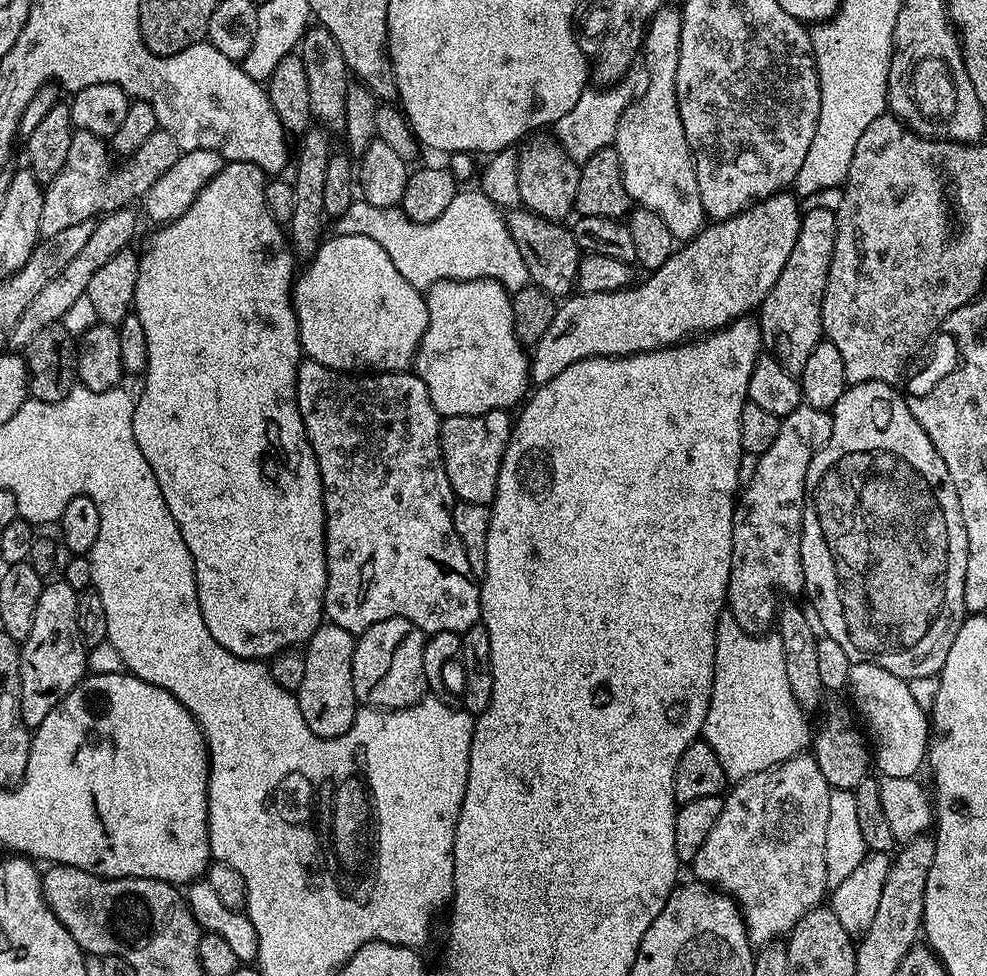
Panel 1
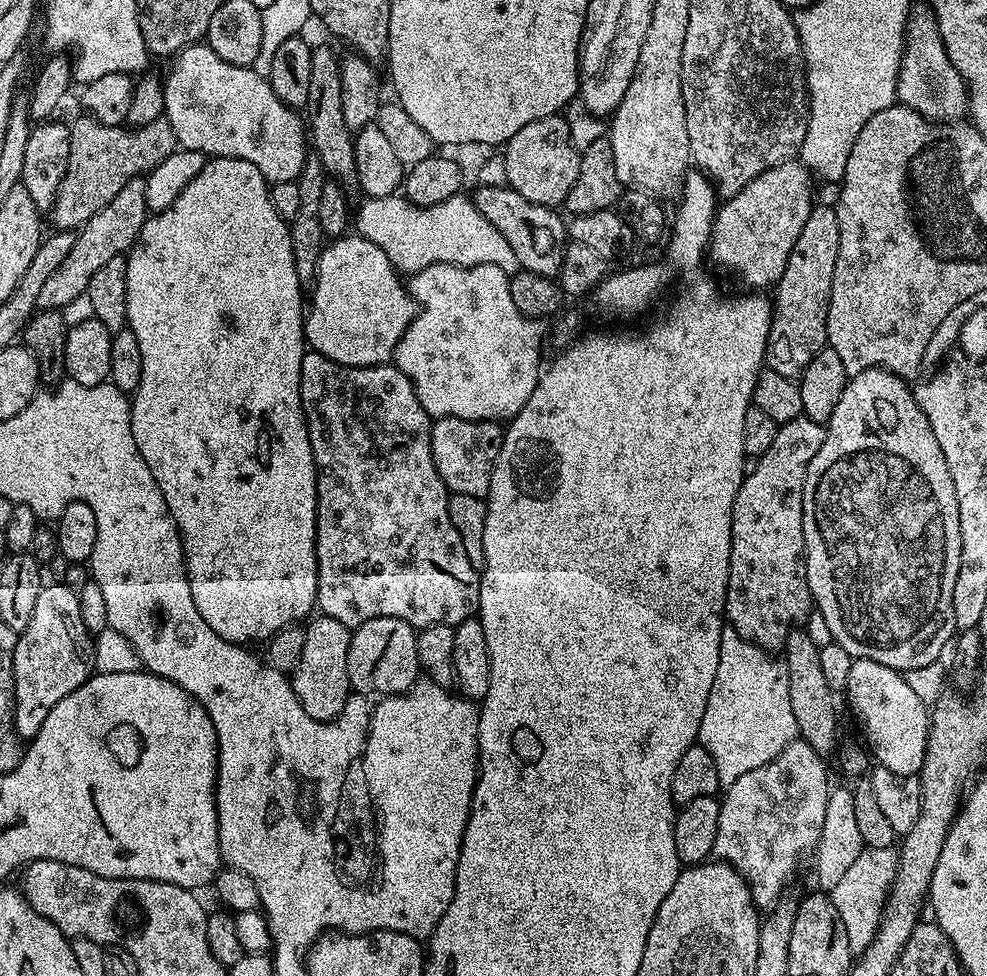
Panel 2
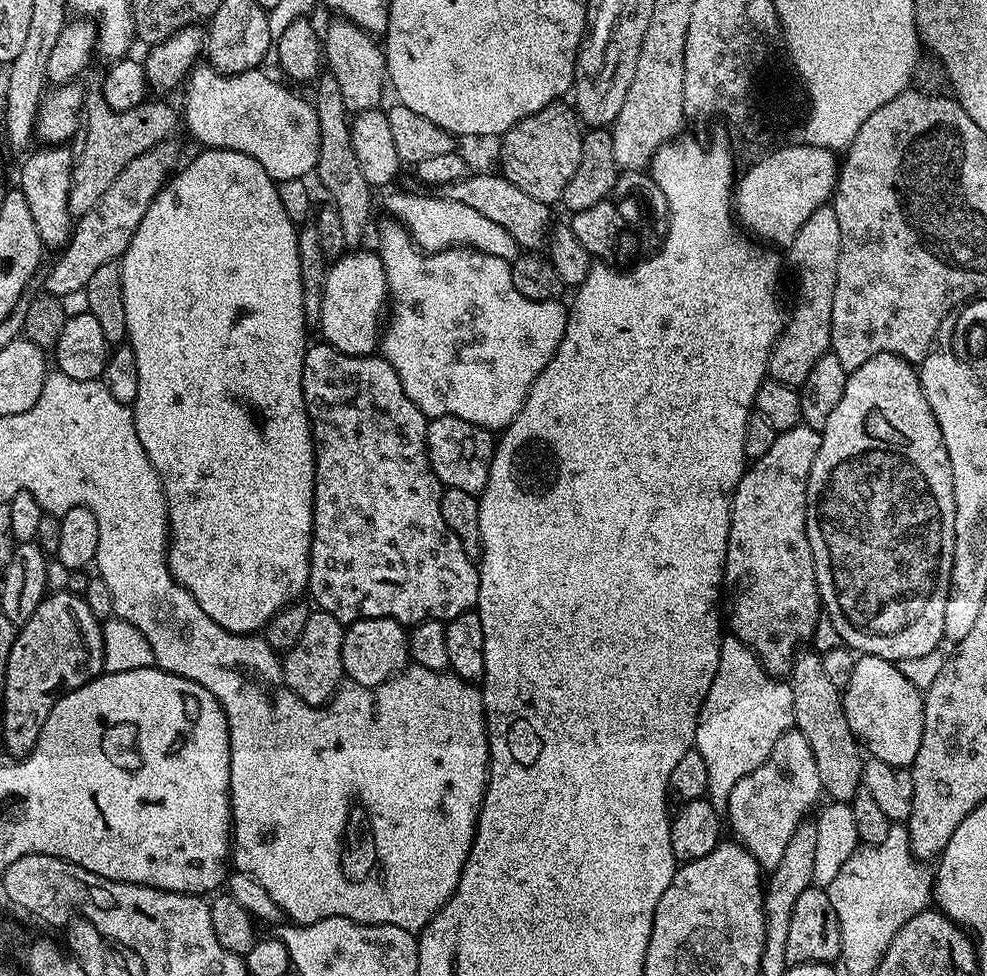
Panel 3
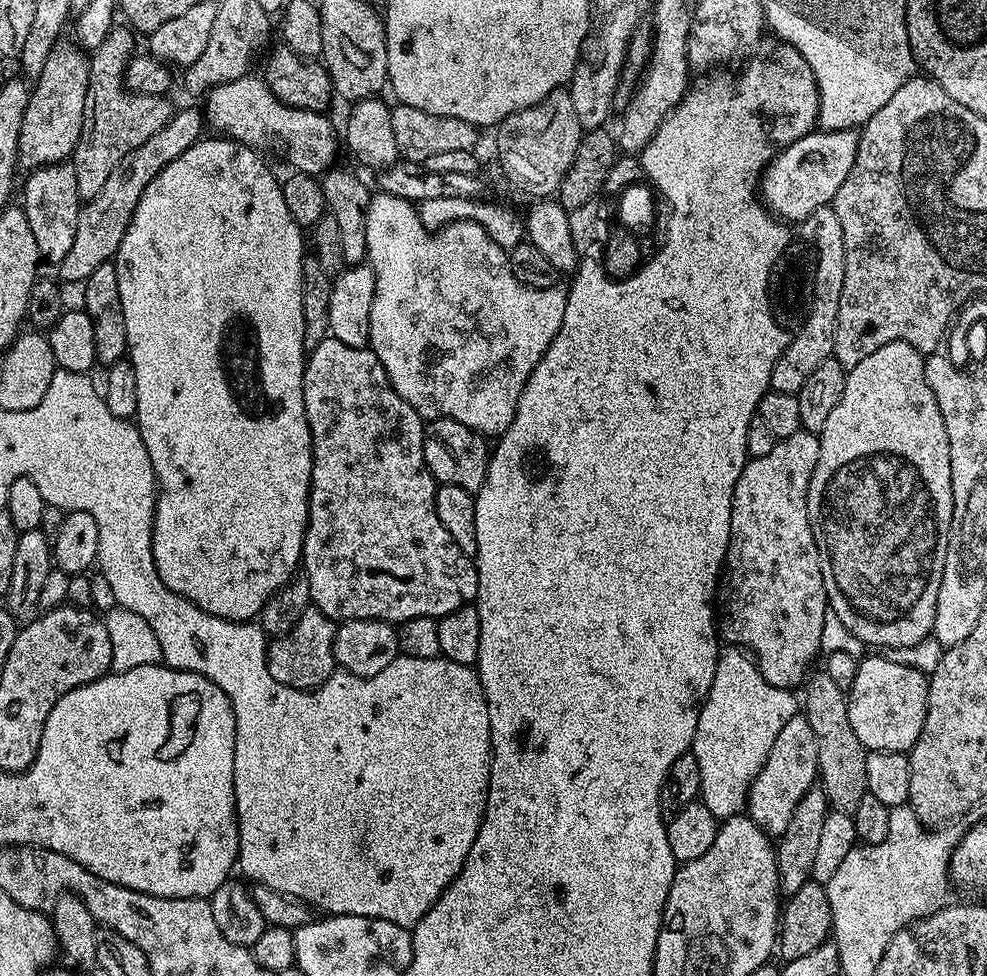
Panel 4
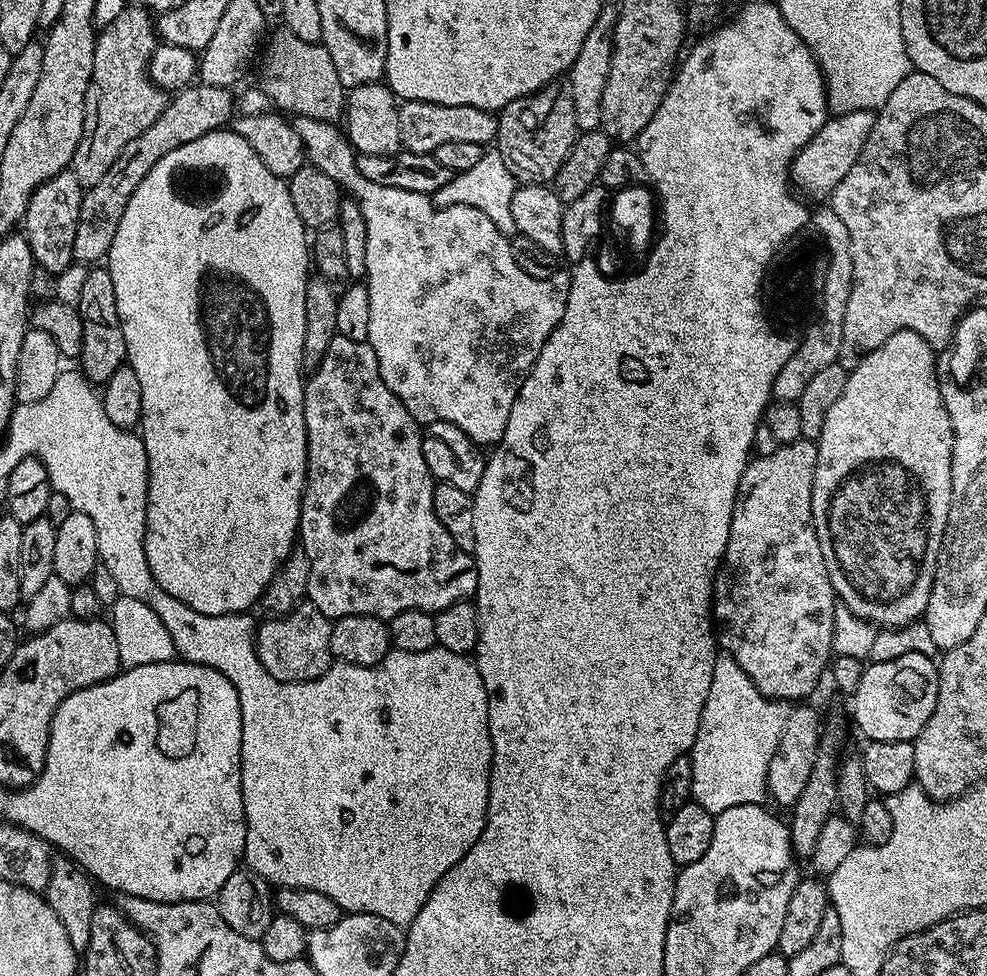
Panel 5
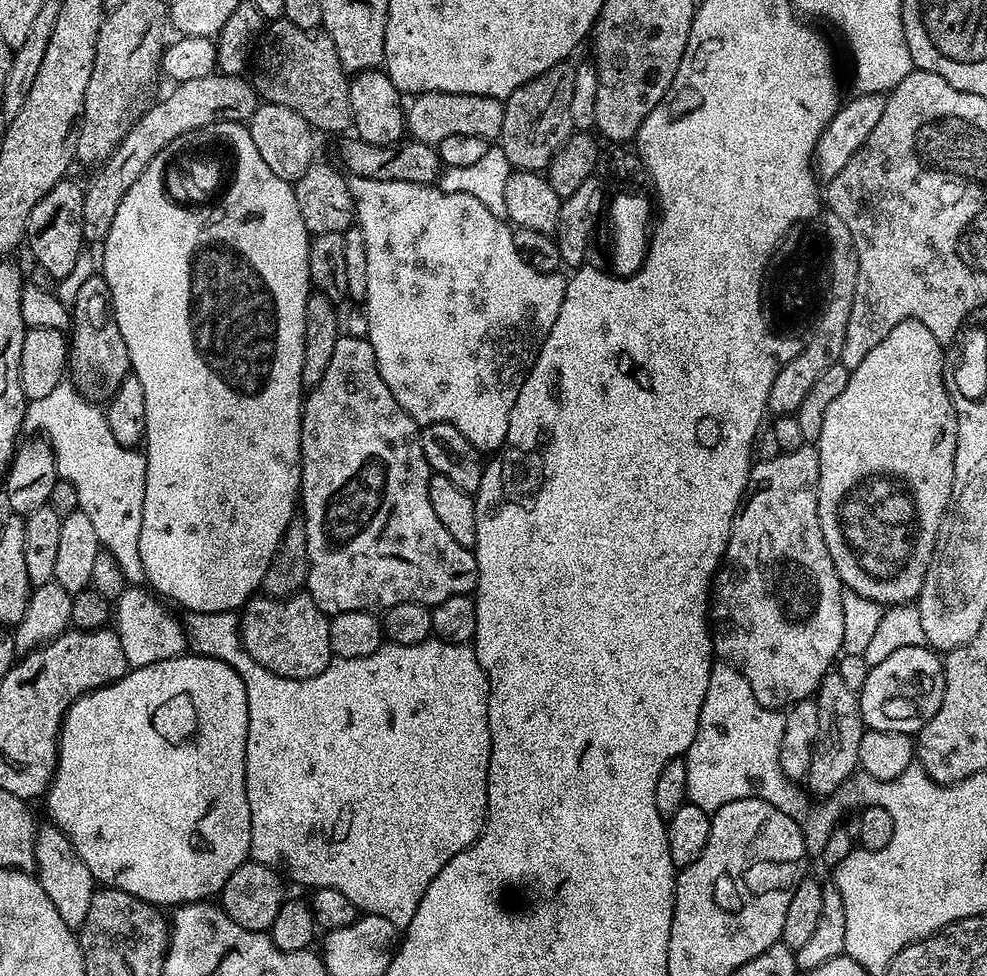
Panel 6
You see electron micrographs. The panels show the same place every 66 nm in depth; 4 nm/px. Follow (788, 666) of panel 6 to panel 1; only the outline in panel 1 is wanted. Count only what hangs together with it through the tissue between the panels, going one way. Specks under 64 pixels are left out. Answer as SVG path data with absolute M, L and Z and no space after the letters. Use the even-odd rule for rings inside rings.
M801 403L798 410L782 417L778 426L778 438L759 456L757 470L748 484L743 485L736 501L732 523L732 561L728 579L727 611L736 619L738 626L751 636L767 633L773 627L778 611L776 592L803 593L802 574L802 526L804 525L804 487L810 462L816 452L830 438L832 418L828 412Z

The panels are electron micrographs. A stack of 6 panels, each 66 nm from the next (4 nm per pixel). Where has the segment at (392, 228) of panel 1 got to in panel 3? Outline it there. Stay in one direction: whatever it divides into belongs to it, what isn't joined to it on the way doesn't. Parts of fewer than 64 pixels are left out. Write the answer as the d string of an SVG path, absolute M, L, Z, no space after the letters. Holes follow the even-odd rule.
M392 192L384 200L384 208L389 217L403 224L404 229L412 235L413 244L421 252L444 252L448 248L467 246L509 262L522 252L514 237L502 230L498 222L490 222L490 218L478 214L478 210L471 206L462 206L462 202L447 200L439 194L419 196L416 192Z

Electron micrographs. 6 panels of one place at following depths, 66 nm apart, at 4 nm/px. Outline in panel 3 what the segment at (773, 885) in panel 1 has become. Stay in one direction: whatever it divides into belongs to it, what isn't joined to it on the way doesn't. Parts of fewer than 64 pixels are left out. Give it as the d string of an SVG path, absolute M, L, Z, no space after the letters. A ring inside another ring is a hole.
M785 730L777 735L768 760L750 770L730 792L726 824L732 827L736 835L733 837L743 841L745 851L751 852L761 869L771 870L782 862L782 854L790 838L794 838L794 830L809 819L808 811L819 796L822 796L822 789L810 742L806 742L800 732Z

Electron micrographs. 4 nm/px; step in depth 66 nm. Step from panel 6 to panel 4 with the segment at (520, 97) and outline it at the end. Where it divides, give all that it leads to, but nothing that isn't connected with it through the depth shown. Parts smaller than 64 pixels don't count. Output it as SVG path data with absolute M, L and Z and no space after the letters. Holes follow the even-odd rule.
M567 87L555 88L542 102L526 106L495 125L496 152L500 155L500 168L516 188L521 188L531 198L548 198L559 193L562 178L578 154L582 129L578 113L570 99Z

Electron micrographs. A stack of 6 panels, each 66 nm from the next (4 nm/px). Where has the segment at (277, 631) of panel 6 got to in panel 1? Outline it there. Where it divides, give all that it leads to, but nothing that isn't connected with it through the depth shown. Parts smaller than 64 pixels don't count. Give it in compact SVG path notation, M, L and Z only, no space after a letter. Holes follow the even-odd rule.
M324 622L317 628L316 633L309 638L306 647L303 649L306 658L306 674L302 677L302 686L294 695L302 710L302 718L306 718L306 726L310 726L310 730L314 730L314 734L318 734L327 740L346 734L346 730L350 730L358 711L354 686L352 685L355 645L356 636L353 633L342 630L342 626L337 624Z

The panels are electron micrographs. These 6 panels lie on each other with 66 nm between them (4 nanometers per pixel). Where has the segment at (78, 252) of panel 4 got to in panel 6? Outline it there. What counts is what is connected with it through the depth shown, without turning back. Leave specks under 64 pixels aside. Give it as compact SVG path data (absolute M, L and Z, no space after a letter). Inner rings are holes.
M213 74L206 78L194 78L194 82L182 82L173 87L173 92L169 96L164 96L153 108L145 107L140 113L132 129L122 138L122 142L114 151L108 155L108 159L99 165L96 177L84 188L84 205L82 206L82 234L89 245L103 245L106 234L110 234L110 222L114 222L114 213L118 211L118 202L134 186L136 179L150 166L154 154L158 150L165 148L174 138L186 134L195 128L201 128L207 124L213 124L219 120L239 120L248 122L254 114L258 105L258 93L251 83L244 81L243 75L223 75Z

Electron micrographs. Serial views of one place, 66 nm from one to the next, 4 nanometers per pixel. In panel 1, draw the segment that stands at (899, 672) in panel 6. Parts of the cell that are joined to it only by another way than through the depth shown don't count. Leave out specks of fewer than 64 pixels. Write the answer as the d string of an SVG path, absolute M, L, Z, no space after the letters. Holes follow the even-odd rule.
M854 662L851 666L850 670L850 678L848 679L848 685L849 685L849 691L852 692L853 698L856 700L856 704L854 703L855 709L859 712L859 715L861 716L861 719L863 720L869 741L870 746L872 749L872 760L876 769L876 766L879 770L877 770L881 775L886 777L894 777L894 778L900 778L900 777L912 777L916 776L919 773L919 769L922 768L925 765L926 759L927 759L927 751L928 751L928 742L930 739L930 720L927 716L927 713L925 712L925 709L918 706L918 702L914 700L913 697L911 697L911 693L909 690L909 686L907 681L902 680L898 678L894 674L890 674L888 670L882 670L880 666L874 666L873 663L858 663Z

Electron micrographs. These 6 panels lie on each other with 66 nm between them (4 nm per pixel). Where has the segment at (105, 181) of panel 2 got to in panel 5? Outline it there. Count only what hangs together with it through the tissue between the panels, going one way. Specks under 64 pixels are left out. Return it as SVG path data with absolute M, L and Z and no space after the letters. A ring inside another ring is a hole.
M129 6L110 22L110 26L99 29L94 46L94 70L90 74L90 86L86 94L86 110L82 126L82 142L78 142L78 150L74 150L74 158L70 171L80 180L85 190L92 188L114 166L118 154L146 130L146 126L154 126L158 114L168 105L169 97L148 76L148 63L158 43L158 33L153 13L147 8Z

